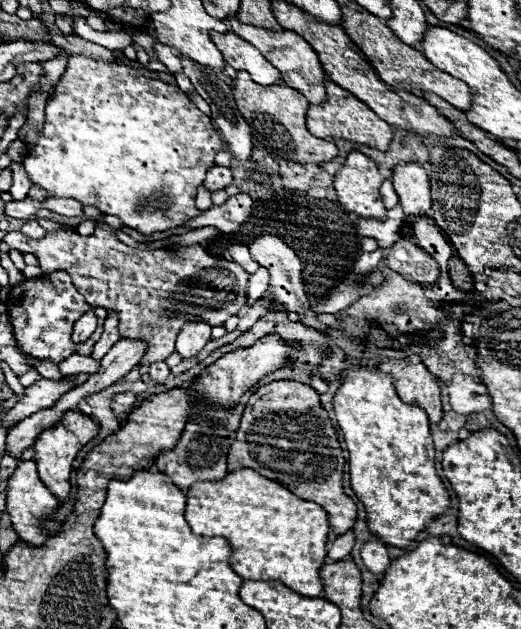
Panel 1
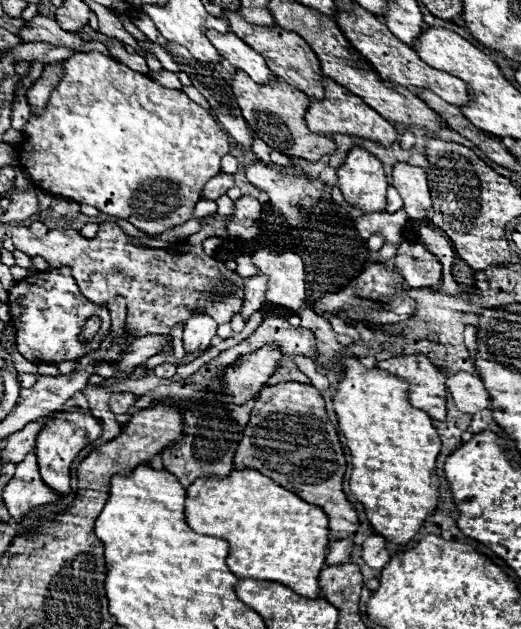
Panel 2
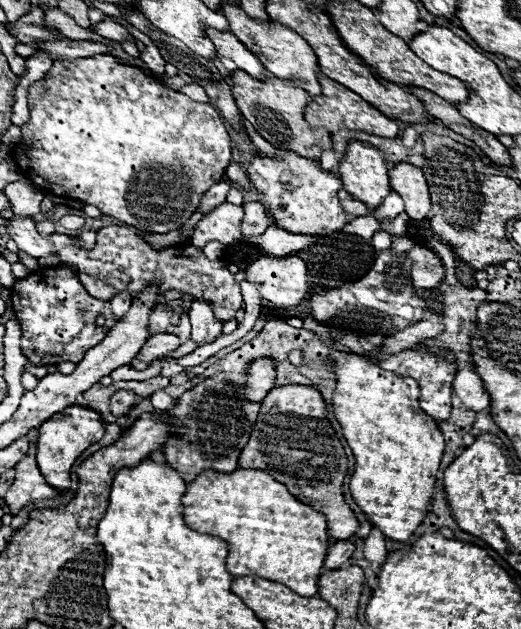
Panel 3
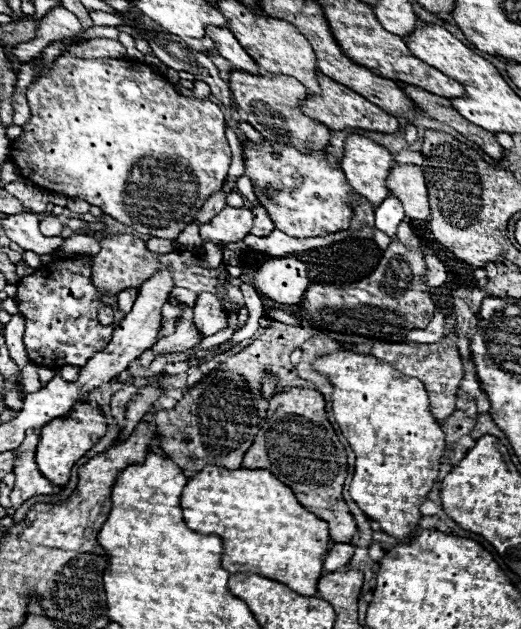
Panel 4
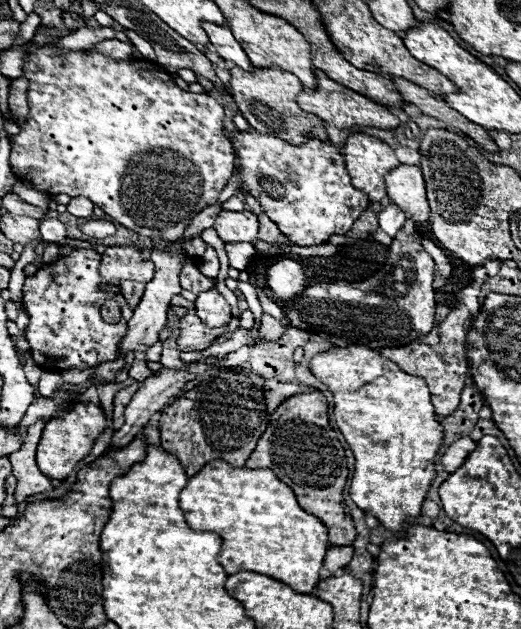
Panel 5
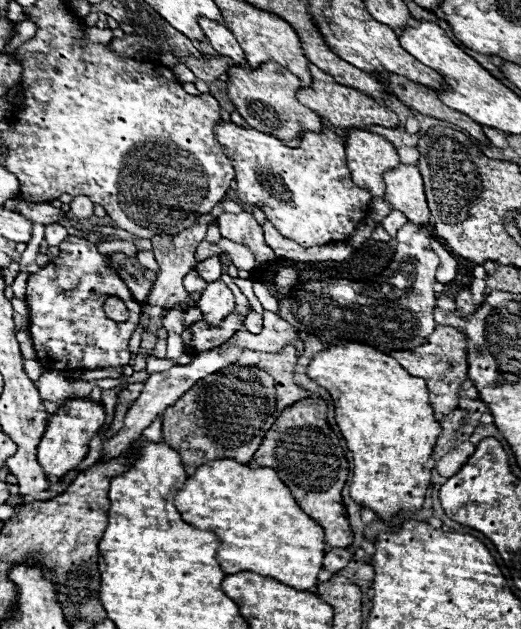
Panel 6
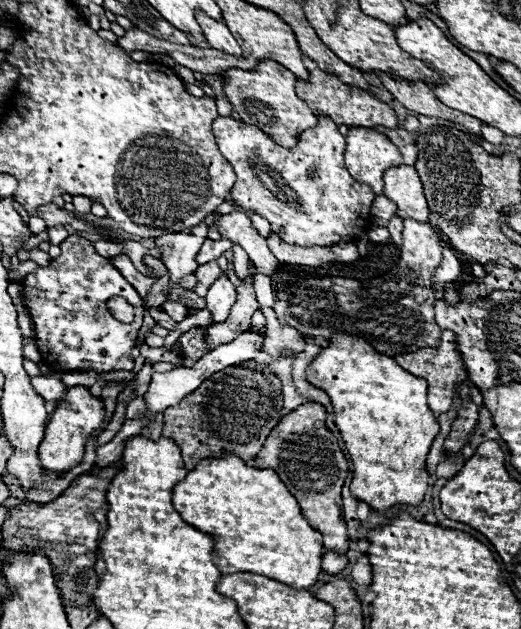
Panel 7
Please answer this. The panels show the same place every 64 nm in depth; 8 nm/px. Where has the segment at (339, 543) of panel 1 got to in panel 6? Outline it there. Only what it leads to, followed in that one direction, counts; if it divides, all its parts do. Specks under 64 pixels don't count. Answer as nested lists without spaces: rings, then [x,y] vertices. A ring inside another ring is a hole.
[[[330,548],[324,556],[324,568],[336,574],[350,562],[350,552],[346,548]]]

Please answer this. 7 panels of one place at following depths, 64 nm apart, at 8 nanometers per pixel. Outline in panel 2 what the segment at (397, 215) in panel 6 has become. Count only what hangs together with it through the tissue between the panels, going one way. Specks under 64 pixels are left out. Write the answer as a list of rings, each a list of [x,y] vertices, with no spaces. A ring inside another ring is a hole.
[[[388,186],[388,194],[386,194],[386,208],[384,208],[384,212],[394,214],[394,212],[398,212],[398,210],[402,210],[402,198],[400,198],[400,194],[396,192],[396,188]]]

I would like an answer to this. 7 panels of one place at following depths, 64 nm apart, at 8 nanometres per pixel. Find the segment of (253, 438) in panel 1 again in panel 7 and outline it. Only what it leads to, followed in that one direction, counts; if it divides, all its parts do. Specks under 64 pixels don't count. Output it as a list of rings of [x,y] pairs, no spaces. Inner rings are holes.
[[[302,404],[270,432],[266,444],[252,460],[254,468],[272,468],[286,488],[296,496],[304,518],[324,536],[326,552],[346,554],[348,534],[342,518],[340,490],[348,476],[348,460],[344,458],[336,436],[326,428],[326,410],[322,404]]]

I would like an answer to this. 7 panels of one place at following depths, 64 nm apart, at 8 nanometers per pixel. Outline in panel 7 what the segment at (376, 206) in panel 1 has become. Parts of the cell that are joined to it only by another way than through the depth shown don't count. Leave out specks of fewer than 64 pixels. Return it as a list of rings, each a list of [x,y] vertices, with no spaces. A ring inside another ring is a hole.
[[[350,128],[346,134],[346,168],[348,172],[368,186],[376,194],[382,194],[382,174],[392,166],[402,166],[400,150],[390,142],[388,136],[372,128]]]

